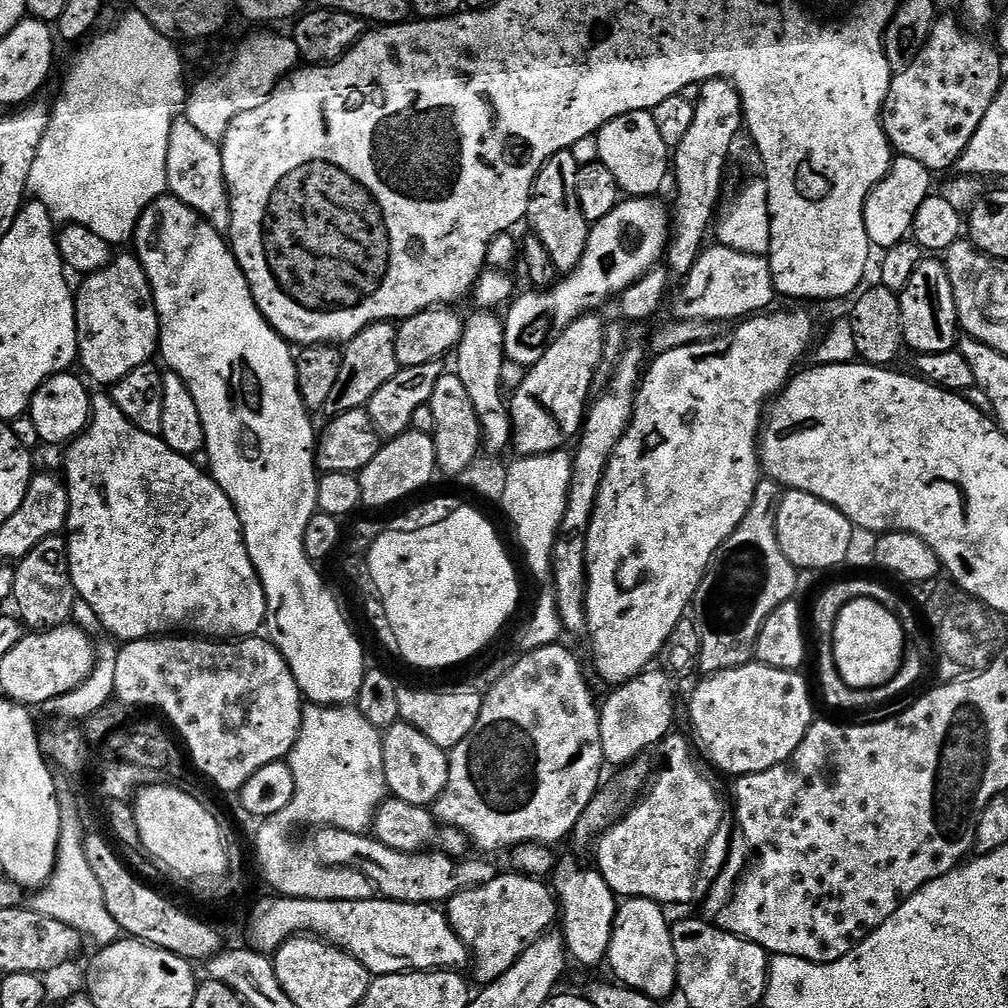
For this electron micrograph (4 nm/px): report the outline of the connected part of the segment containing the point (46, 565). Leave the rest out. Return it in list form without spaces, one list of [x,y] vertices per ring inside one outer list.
[[[60,534],[47,536],[15,565],[16,577],[12,600],[19,619],[29,629],[43,630],[67,624],[73,619],[72,607],[78,604],[76,587],[72,585],[72,575],[68,569],[68,545]]]

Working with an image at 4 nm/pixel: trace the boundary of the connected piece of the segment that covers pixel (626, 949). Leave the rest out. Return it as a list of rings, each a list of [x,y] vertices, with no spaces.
[[[641,896],[625,899],[616,910],[616,925],[606,957],[607,967],[612,967],[616,975],[613,977],[619,983],[661,1002],[667,1001],[667,996],[678,988],[672,924],[664,917],[664,912],[665,909],[655,900]]]

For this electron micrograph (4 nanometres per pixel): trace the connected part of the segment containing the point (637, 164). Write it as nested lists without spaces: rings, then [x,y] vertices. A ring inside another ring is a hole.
[[[651,111],[622,114],[606,126],[602,126],[594,137],[599,163],[614,174],[621,193],[628,198],[652,198],[670,176],[670,149],[658,134]]]

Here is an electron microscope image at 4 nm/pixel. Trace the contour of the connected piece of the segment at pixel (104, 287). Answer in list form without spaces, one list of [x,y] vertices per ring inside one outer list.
[[[128,254],[128,256],[117,255],[111,264],[106,265],[102,270],[85,275],[81,280],[84,281],[81,282],[80,289],[77,287],[74,292],[76,302],[76,347],[78,349],[78,364],[79,367],[84,367],[85,373],[83,372],[83,375],[89,381],[97,380],[100,384],[111,386],[117,384],[122,378],[126,378],[126,374],[130,374],[130,370],[149,363],[153,359],[152,355],[154,357],[157,355],[160,347],[160,319],[156,313],[156,303],[152,297],[152,287],[148,281],[146,270],[140,265],[140,260],[135,254]]]

